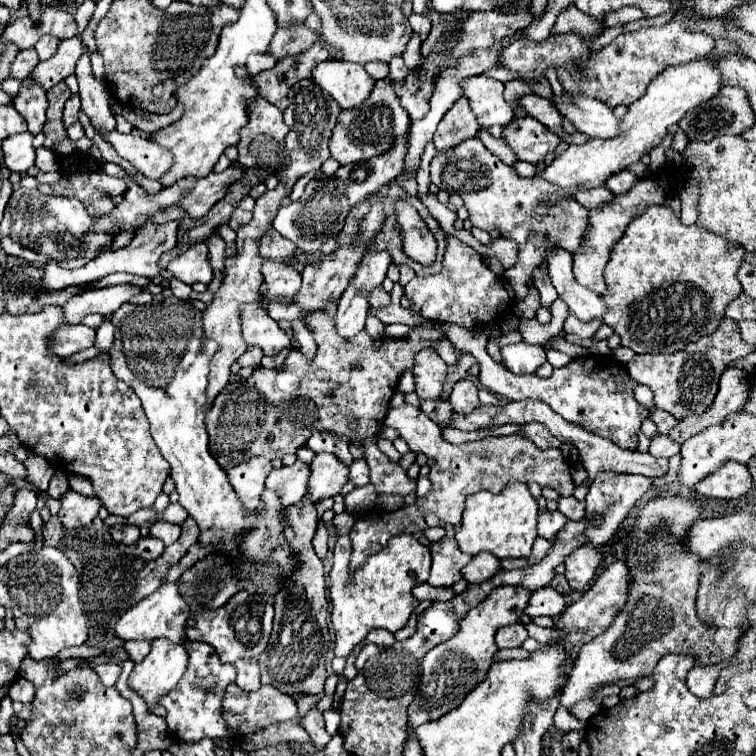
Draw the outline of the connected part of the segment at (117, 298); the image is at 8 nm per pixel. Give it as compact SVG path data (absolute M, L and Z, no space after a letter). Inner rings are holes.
M118 284L118 286L108 286L102 290L88 290L82 294L72 296L64 308L66 308L66 322L68 324L78 324L86 314L112 314L118 310L124 302L128 302L134 294L148 290L150 294L160 294L164 288L158 284L150 284L148 288L140 288L134 284Z

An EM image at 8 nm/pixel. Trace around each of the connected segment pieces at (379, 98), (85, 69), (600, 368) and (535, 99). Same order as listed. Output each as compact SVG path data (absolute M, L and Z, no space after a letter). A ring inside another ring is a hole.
M386 78L378 80L370 96L360 106L352 110L344 110L342 116L338 118L338 124L334 126L330 138L332 158L336 158L340 164L352 164L352 162L380 156L396 144L396 138L402 138L406 134L408 126L410 126L410 116L400 106L392 86L388 84Z
M88 50L82 54L82 60L78 60L78 64L76 64L76 78L80 84L82 112L90 118L92 126L98 132L102 132L102 136L108 136L110 132L116 130L116 120L114 120L112 110L108 106L110 90L104 86L104 82L98 82L92 76Z
M426 322L424 326L434 326L442 330L458 350L468 350L470 354L474 354L480 365L478 378L490 392L500 394L502 398L508 398L508 400L526 400L526 398L542 400L554 412L558 412L564 420L578 424L592 434L608 438L622 448L630 450L630 444L634 446L638 444L636 434L640 430L642 420L648 416L648 410L646 406L634 400L632 390L638 382L630 378L624 364L620 364L616 358L590 354L586 358L574 358L570 364L562 368L554 368L552 376L548 378L540 378L536 374L516 376L486 352L486 336L480 330L466 330L460 326L440 328L438 324L430 324L430 322Z
M528 94L528 96L520 98L520 106L526 110L526 114L540 120L554 134L564 134L562 116L560 116L560 112L556 110L556 106L550 100L546 100L546 98L538 96L538 94Z

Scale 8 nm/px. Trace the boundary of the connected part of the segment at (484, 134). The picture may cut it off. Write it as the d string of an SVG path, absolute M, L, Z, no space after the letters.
M482 128L482 132L480 132L480 136L478 136L482 142L484 142L484 146L492 152L492 154L496 154L498 158L502 158L506 164L514 164L516 162L516 156L514 156L514 152L506 146L506 142L500 138L492 138L490 134L488 134L488 130L484 130Z

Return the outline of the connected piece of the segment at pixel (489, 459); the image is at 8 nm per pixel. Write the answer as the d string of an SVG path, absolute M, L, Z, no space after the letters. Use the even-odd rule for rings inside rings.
M400 406L400 408L390 408L386 420L386 426L392 426L400 432L400 436L408 442L412 452L426 454L428 458L434 460L430 466L430 482L432 482L432 492L424 498L418 498L416 504L404 506L396 512L382 512L382 510L372 510L370 514L364 514L356 520L356 524L350 530L350 540L354 542L354 552L350 560L350 568L356 568L366 560L366 556L380 552L386 542L396 536L396 534L414 534L414 532L424 532L426 528L434 526L444 526L444 524L460 524L462 510L464 510L464 500L466 496L478 492L478 490L490 490L494 494L500 494L508 482L518 480L518 482L536 482L540 488L550 486L554 488L560 496L572 496L574 492L574 482L572 482L572 472L568 460L562 456L560 448L548 448L548 450L538 450L530 440L522 440L522 436L512 434L512 436L496 436L496 438L482 438L474 442L464 442L464 444L450 444L444 440L442 430L438 424L434 424L420 408L414 406Z

